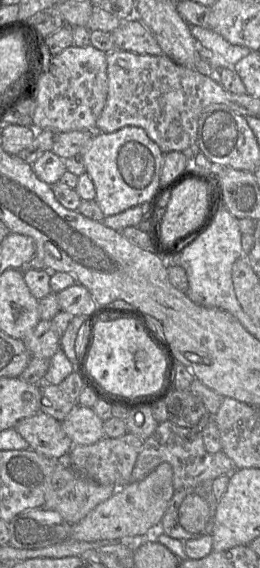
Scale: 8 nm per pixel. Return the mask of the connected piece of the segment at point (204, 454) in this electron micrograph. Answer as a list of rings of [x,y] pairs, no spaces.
[[[169,420],[159,423],[155,431],[143,441],[130,482],[142,480],[161,463],[169,463],[172,466],[175,491],[197,486],[203,481],[213,481],[221,475],[230,477],[235,470],[234,462],[224,452],[210,453],[205,449],[199,431],[178,426]]]

